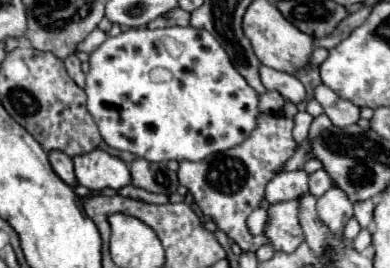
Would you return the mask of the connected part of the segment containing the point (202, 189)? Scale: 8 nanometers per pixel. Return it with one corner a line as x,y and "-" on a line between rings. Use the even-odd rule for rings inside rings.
260,114
258,126
252,130
250,138
242,142
242,146
234,146
222,154
204,158
202,162
180,162
178,166
180,184
194,194
202,214
210,218
242,250
256,252
262,244
268,244
264,234
252,236
248,232
246,218
258,208
260,200
264,198
264,188
276,176
276,170
294,154
296,144
292,140
292,126
292,118
280,114

